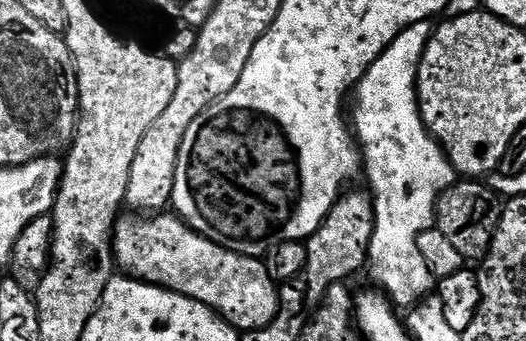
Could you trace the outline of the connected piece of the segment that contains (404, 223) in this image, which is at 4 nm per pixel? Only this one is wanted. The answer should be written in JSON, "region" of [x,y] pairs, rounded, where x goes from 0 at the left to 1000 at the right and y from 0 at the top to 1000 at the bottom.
{"region":[[[819,62],[770,76],[726,164],[703,188],[673,264],[673,393],[688,443],[690,507],[700,507],[707,543],[703,578],[715,616],[698,777],[703,792],[707,780],[713,836],[766,903],[781,903],[823,859],[825,818],[817,786],[810,786],[810,762],[802,762],[802,739],[795,739],[795,692],[823,672],[829,592],[871,522],[837,419],[806,372],[791,290],[791,208],[823,85]]]}

